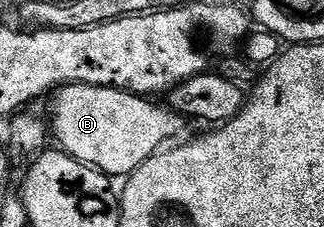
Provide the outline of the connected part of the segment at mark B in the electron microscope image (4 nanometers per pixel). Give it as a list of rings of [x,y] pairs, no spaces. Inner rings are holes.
[[[71,83],[68,87],[60,88],[56,92],[57,104],[53,107],[53,123],[51,119],[51,131],[55,136],[56,146],[72,159],[78,159],[93,167],[96,171],[103,172],[110,177],[128,177],[132,175],[143,161],[158,154],[181,131],[182,116],[172,109],[164,106],[156,107],[156,102],[148,98],[132,95],[129,91],[120,91],[114,87],[92,87],[82,83]]]

